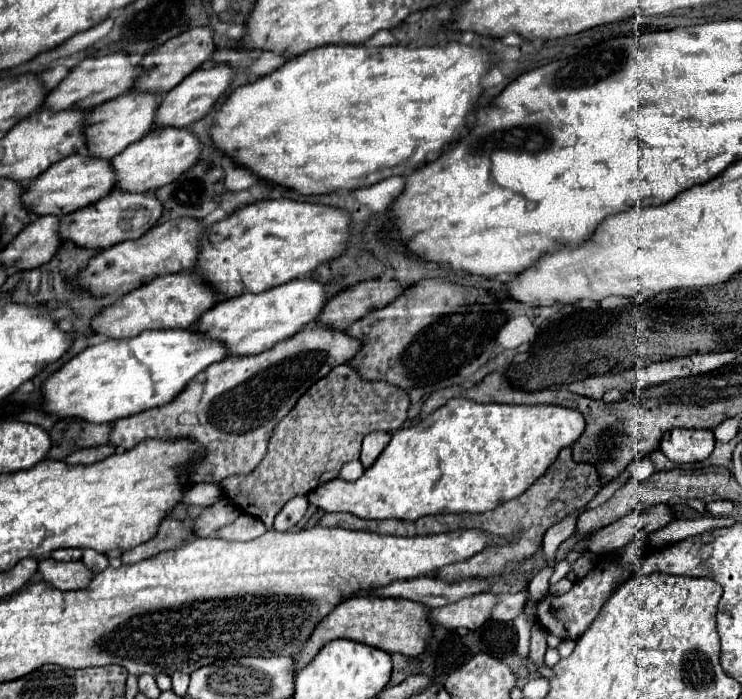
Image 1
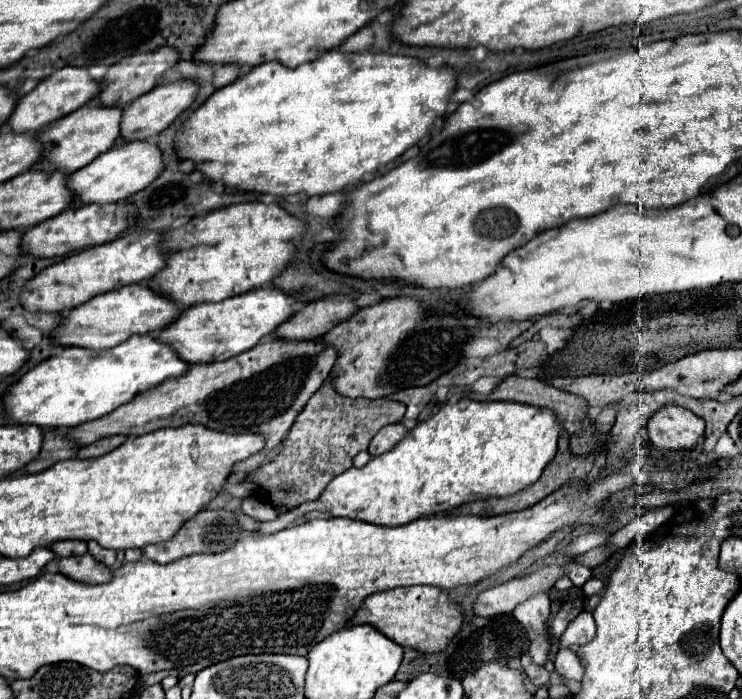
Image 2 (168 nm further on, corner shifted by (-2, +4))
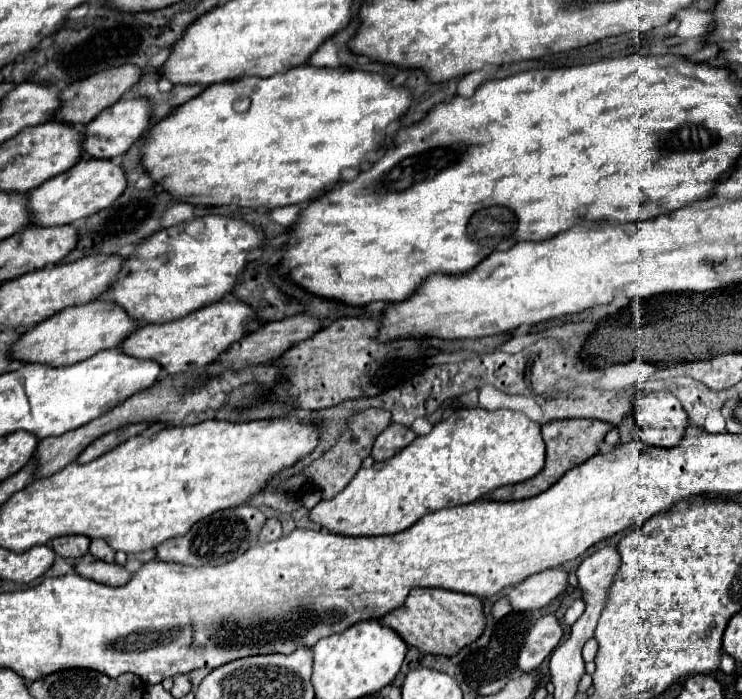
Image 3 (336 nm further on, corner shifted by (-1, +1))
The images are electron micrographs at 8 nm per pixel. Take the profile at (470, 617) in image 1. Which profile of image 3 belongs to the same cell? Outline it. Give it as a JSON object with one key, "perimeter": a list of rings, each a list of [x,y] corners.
{"perimeter":[[[551,568],[515,586],[507,598],[515,610],[539,610],[555,600],[567,588],[567,572],[563,568]]]}

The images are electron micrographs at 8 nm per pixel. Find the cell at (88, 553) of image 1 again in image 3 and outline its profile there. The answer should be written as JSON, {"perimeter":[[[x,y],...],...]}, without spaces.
{"perimeter":[[[99,538],[91,540],[91,546],[89,546],[89,552],[91,552],[91,554],[93,554],[95,558],[103,560],[103,562],[113,562],[113,560],[115,560],[115,550],[111,550],[111,546],[109,546],[107,542],[99,540]]]}

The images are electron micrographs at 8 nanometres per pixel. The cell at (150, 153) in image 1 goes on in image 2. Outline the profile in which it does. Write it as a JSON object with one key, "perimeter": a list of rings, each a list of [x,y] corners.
{"perimeter":[[[120,139],[120,143],[112,147],[112,151],[106,151],[104,155],[88,163],[88,167],[82,167],[76,173],[72,173],[72,187],[80,191],[80,195],[76,195],[78,203],[112,203],[128,199],[130,195],[136,195],[138,191],[146,189],[154,179],[160,177],[162,171],[164,157],[156,143]]]}

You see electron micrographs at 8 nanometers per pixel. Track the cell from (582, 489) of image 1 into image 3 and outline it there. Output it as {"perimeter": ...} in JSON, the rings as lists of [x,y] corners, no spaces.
{"perimeter":[[[571,418],[571,420],[553,420],[541,426],[541,434],[543,434],[543,442],[547,446],[547,462],[545,468],[519,484],[511,484],[511,486],[501,486],[495,492],[491,492],[487,498],[489,500],[523,500],[523,498],[531,498],[541,494],[543,490],[547,490],[549,486],[553,486],[567,470],[583,464],[585,460],[589,460],[591,456],[595,456],[599,452],[599,444],[603,442],[605,434],[611,430],[613,426],[601,420],[587,420],[587,418]]]}

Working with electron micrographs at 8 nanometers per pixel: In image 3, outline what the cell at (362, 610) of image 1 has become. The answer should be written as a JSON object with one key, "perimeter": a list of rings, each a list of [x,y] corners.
{"perimeter":[[[415,588],[399,610],[385,616],[385,626],[393,628],[409,646],[415,646],[425,654],[457,656],[485,630],[483,602],[477,596],[449,592],[443,588]]]}

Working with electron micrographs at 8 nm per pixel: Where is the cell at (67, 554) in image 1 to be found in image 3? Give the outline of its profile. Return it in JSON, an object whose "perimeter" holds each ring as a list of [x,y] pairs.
{"perimeter":[[[59,536],[51,542],[53,550],[63,558],[79,558],[89,552],[89,538],[87,536]]]}

